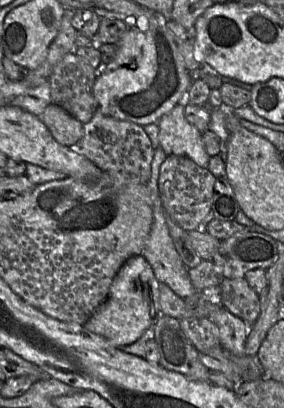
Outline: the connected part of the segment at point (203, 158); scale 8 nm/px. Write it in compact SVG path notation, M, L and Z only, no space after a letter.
M184 102L176 105L157 122L159 127L160 148L163 149L167 156L185 156L194 161L197 165L206 168L209 162L209 155L205 150L201 132L185 118L184 106L186 104L188 103Z

